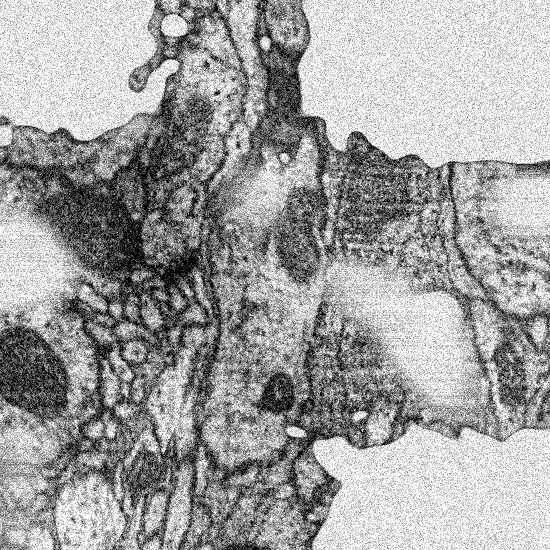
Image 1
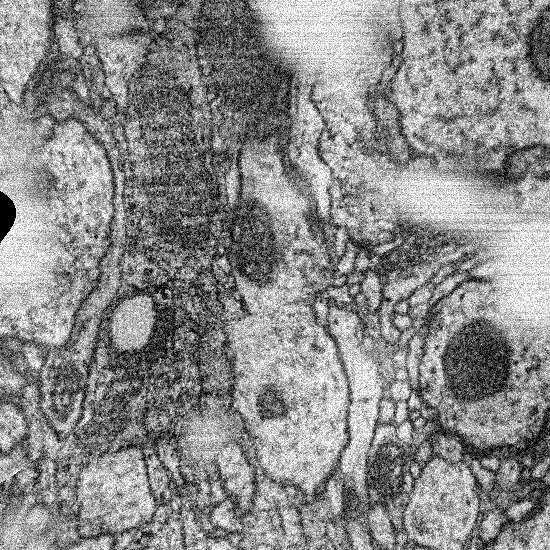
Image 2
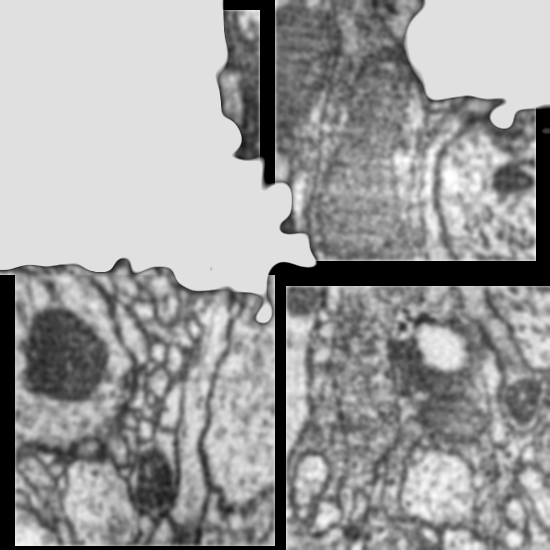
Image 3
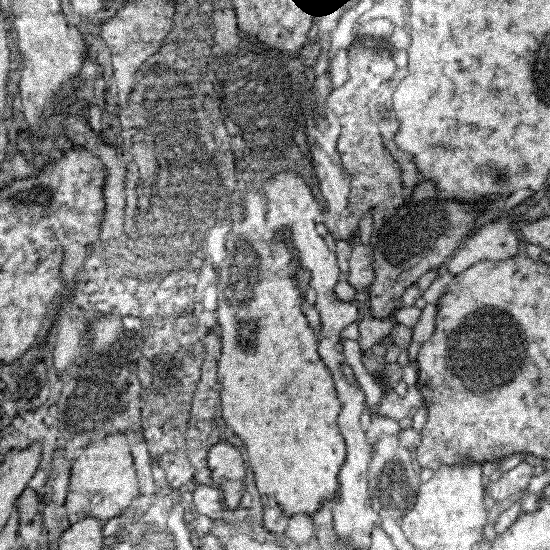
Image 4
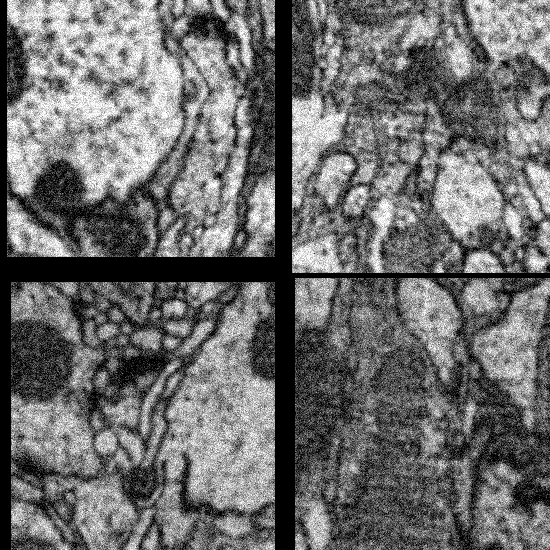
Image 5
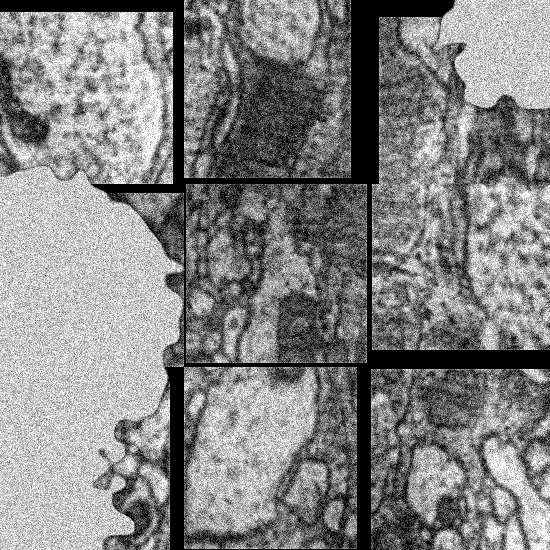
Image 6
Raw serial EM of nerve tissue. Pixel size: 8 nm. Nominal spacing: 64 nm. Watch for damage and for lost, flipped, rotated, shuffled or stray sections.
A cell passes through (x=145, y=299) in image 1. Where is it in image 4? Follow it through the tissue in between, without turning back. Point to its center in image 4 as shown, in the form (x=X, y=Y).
(x=361, y=263)

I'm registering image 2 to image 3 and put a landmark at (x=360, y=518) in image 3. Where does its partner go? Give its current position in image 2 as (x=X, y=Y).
(x=190, y=520)

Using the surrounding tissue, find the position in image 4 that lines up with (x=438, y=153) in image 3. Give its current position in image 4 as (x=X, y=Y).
(x=111, y=163)

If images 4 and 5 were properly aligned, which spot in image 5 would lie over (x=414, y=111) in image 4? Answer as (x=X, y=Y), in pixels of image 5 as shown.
(x=155, y=96)

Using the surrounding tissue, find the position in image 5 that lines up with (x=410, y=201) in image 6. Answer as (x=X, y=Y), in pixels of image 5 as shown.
(x=428, y=527)

